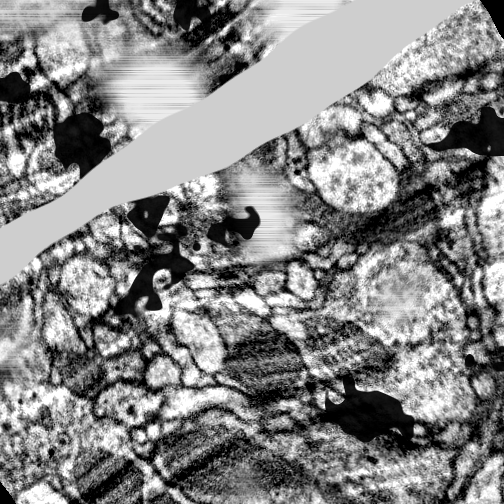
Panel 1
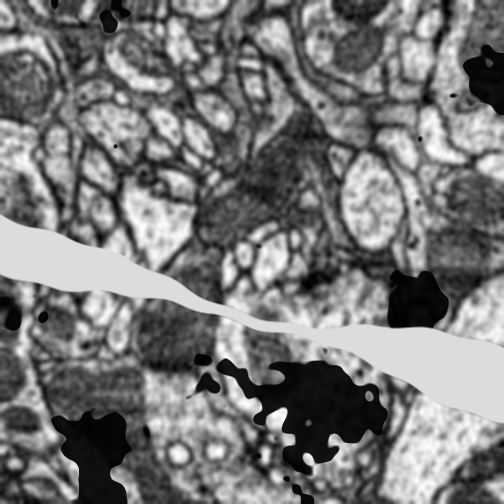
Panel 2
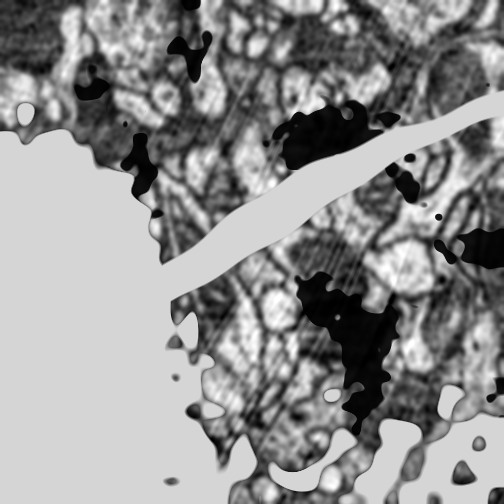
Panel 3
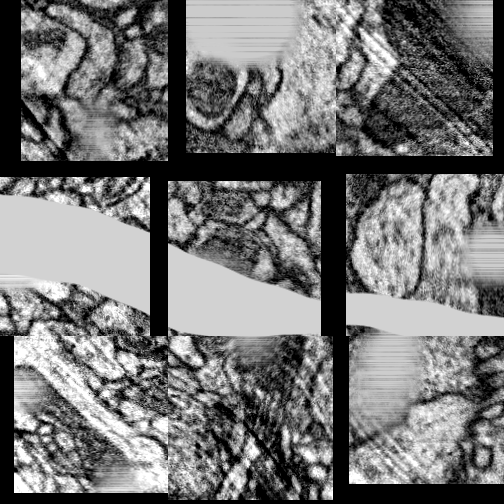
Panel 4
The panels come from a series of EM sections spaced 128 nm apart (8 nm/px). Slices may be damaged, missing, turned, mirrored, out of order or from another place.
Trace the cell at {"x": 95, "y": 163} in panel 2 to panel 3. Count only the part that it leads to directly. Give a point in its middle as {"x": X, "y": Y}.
{"x": 436, "y": 167}

